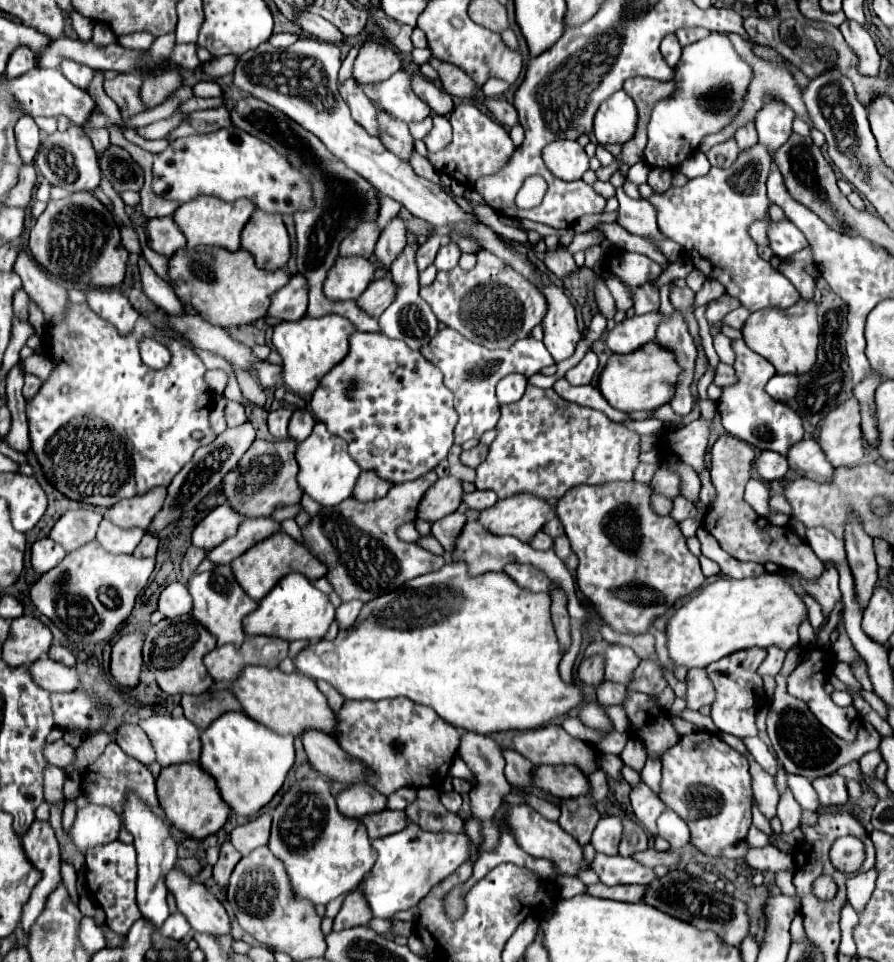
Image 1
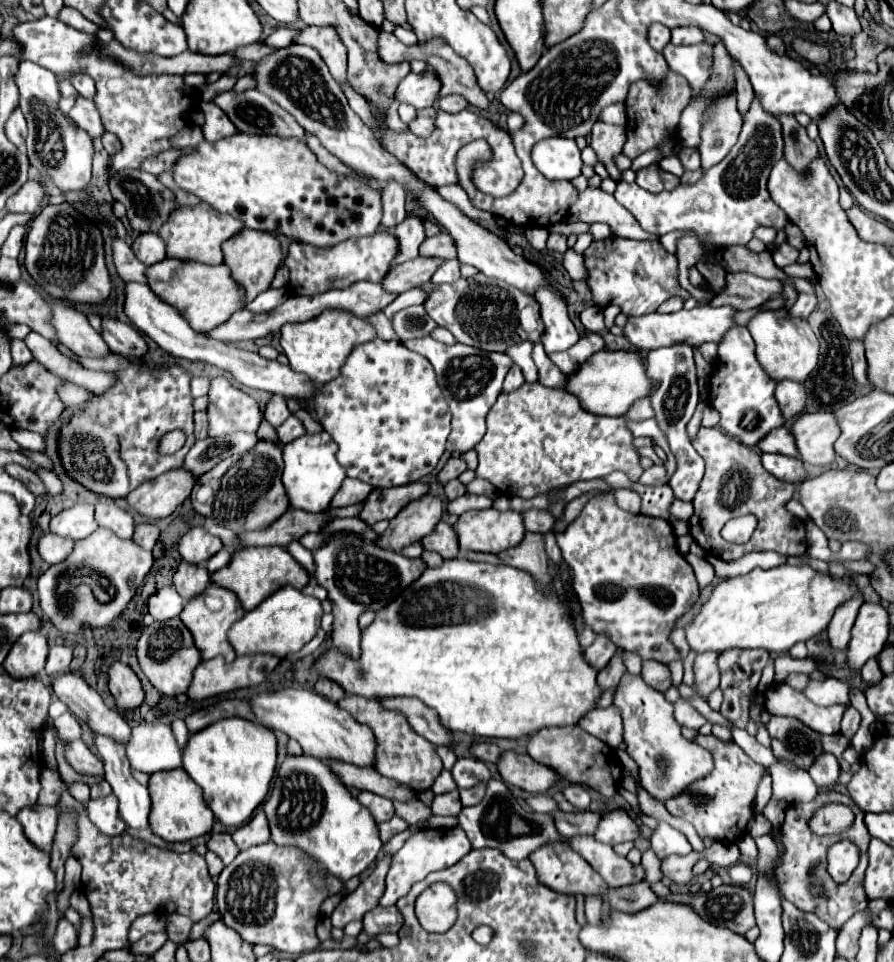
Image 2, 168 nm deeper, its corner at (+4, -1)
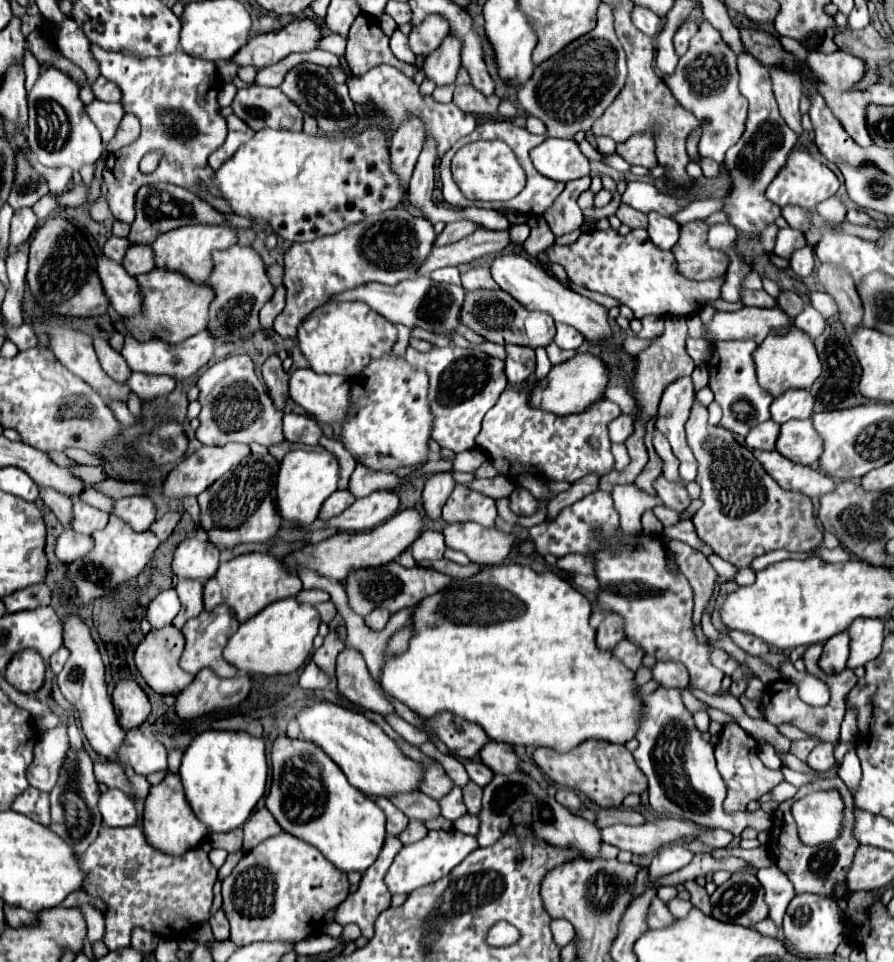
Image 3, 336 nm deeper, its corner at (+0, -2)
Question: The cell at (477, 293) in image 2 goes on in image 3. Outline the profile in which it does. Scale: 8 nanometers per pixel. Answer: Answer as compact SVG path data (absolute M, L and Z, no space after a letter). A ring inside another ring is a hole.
M474 290L466 292L464 312L462 312L464 328L470 328L484 336L490 342L500 346L504 344L520 344L520 346L548 346L554 338L554 320L544 312L528 312L520 302L516 302L504 290Z

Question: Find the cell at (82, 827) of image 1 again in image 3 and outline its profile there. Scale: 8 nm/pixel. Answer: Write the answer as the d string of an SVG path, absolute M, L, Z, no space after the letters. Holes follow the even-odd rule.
M110 788L108 792L104 792L100 796L100 812L102 812L102 818L104 818L104 824L106 826L132 826L136 824L136 808L134 808L134 802L128 794L116 790L116 788Z

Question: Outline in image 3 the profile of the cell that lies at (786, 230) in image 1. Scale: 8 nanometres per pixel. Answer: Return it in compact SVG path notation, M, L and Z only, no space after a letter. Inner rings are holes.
M806 244L804 248L796 250L790 258L790 268L800 276L806 278L814 272L814 254L812 254L812 246Z

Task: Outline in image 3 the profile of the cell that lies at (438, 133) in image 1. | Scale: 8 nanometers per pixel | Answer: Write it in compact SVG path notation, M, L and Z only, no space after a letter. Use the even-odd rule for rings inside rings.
M446 84L446 86L436 86L432 96L438 102L452 102L452 92L454 92L454 84Z

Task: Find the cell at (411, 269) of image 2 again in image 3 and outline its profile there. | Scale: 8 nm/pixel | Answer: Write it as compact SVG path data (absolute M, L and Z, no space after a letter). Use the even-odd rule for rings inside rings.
M510 228L506 230L476 230L468 238L462 238L448 246L436 246L432 254L422 264L420 272L422 276L428 276L436 268L444 266L458 266L464 262L472 262L476 258L482 258L484 254L496 254L502 252L510 244Z

